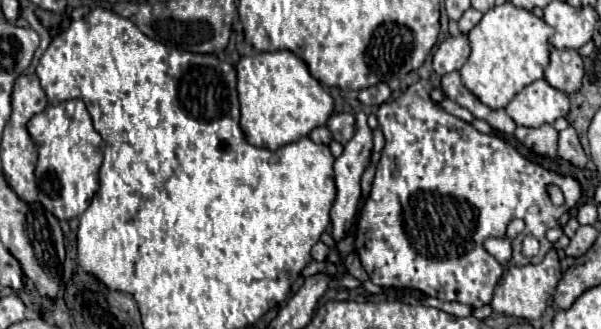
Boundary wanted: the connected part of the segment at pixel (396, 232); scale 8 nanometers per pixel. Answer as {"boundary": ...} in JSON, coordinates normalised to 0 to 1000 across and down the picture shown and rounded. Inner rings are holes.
{"boundary":[[[697,243],[681,261],[657,310],[637,316],[627,340],[641,444],[634,456],[617,590],[594,675],[591,760],[614,833],[614,851],[627,869],[694,875],[717,906],[800,936],[804,924],[817,918],[820,875],[837,833],[837,809],[804,754],[804,729],[814,717],[837,723],[844,681],[854,663],[867,663],[874,675],[874,705],[852,729],[850,796],[857,809],[900,796],[917,760],[917,736],[907,723],[907,705],[927,687],[927,663],[960,620],[967,602],[967,571],[953,535],[933,535],[927,523],[907,517],[903,505],[870,480],[837,419],[824,407],[800,407],[784,377],[744,347],[714,298],[714,274],[717,249]],[[910,559],[927,559],[937,578],[937,626],[917,620],[907,578]],[[874,711],[887,711],[900,736],[900,760],[890,784],[867,778],[867,729]]]}

